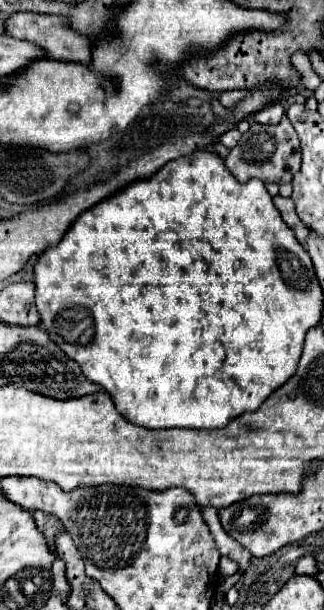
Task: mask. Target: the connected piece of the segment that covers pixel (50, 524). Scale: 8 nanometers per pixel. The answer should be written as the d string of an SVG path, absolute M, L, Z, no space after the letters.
M33 512L33 518L37 522L37 528L45 534L51 550L53 550L53 538L55 538L55 530L63 530L61 522L55 518L55 516L47 516L47 514L41 514L41 512Z

